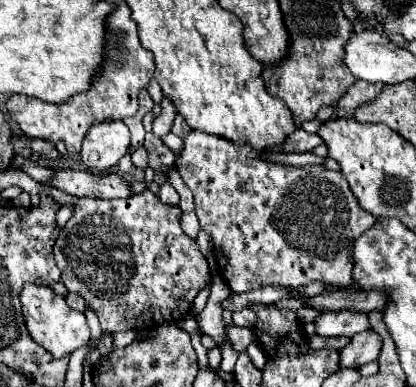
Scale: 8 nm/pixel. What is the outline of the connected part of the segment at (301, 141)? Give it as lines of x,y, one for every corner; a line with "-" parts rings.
298,129
296,133
292,133
284,145
280,145
278,149
272,147
270,151
284,151
284,153
306,153
306,151
312,151
314,147
322,145
322,139
316,135
316,133
306,133
304,129

